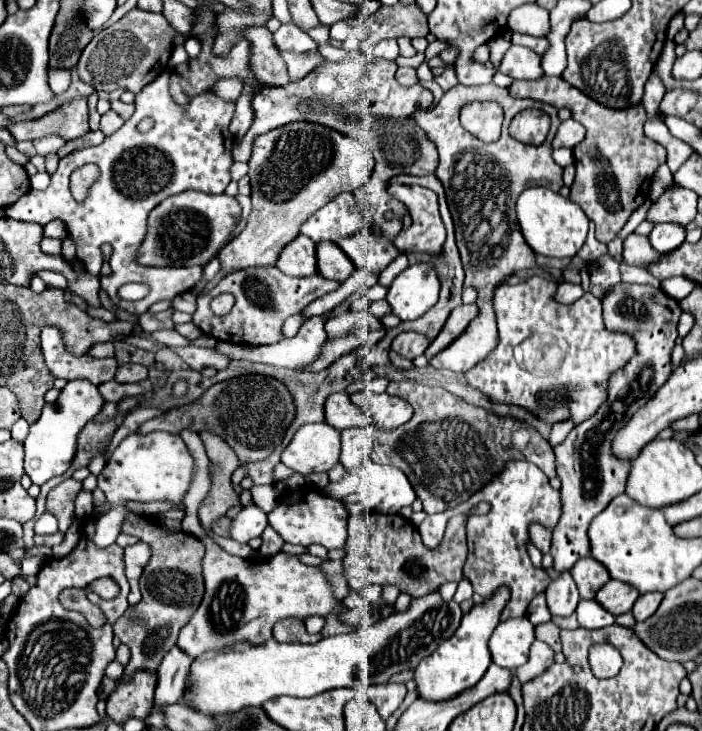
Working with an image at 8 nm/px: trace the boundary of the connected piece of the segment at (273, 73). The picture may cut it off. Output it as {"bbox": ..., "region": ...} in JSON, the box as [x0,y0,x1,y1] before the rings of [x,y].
{"bbox":[241,27,289,87],"region":[[[245,27],[241,35],[251,43],[251,69],[259,77],[259,87],[283,87],[289,83],[287,67],[281,53],[271,41],[267,27]]]}

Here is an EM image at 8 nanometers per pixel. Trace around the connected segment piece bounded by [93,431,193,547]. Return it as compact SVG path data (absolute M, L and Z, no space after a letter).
M153 431L147 435L133 433L115 449L111 461L99 475L97 487L105 493L111 503L111 511L97 517L93 543L97 547L109 547L115 543L121 533L121 525L129 513L125 501L173 501L181 503L183 495L189 489L189 481L193 477L193 457L189 455L187 445L179 435Z

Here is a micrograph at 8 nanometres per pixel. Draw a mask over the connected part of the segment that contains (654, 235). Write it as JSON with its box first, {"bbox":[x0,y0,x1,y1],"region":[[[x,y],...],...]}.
{"bbox":[649,223,685,255],"region":[[[661,223],[655,225],[653,231],[649,233],[649,243],[659,255],[667,255],[675,251],[685,241],[685,229],[675,227],[675,223]]]}

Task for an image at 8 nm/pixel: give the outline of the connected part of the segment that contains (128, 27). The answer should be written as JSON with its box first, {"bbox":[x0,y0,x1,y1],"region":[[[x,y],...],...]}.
{"bbox":[77,9,177,93],"region":[[[133,9],[121,21],[95,35],[93,41],[83,49],[77,63],[79,77],[97,91],[113,91],[123,87],[127,91],[139,93],[147,83],[165,71],[169,55],[175,47],[175,33],[177,31],[161,13]]]}

